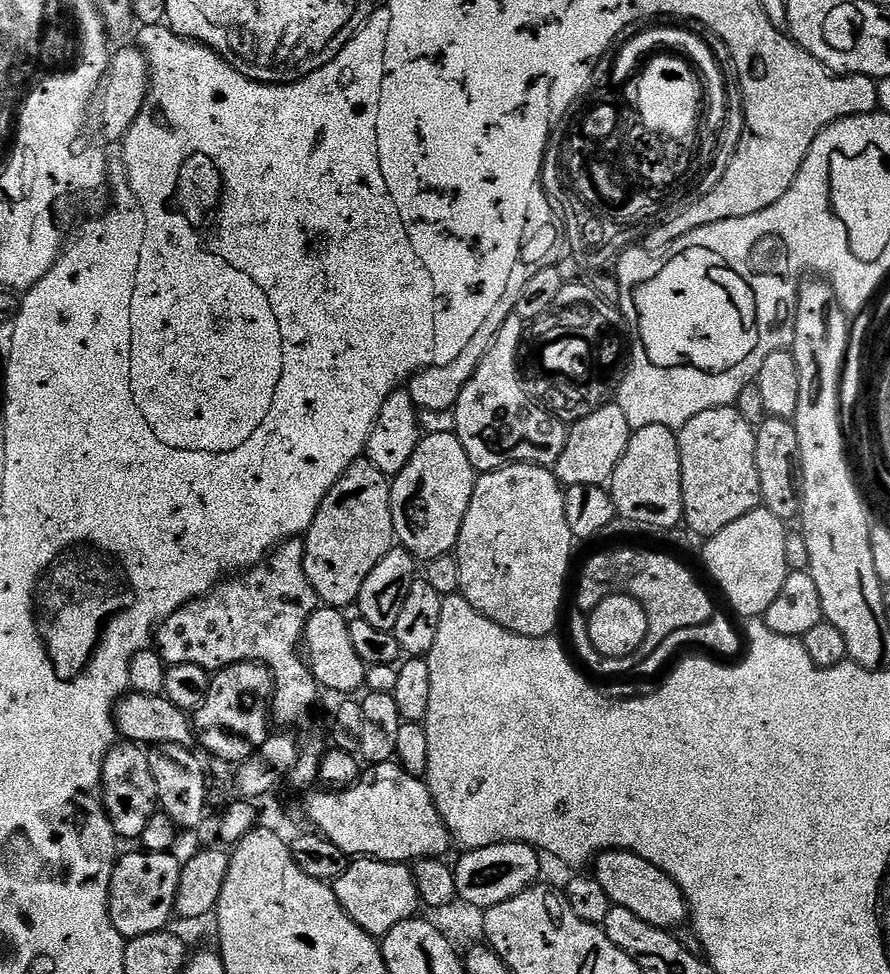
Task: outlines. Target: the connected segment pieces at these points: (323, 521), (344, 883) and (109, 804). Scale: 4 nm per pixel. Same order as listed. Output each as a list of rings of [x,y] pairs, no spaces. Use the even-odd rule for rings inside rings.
[[[367,458],[356,461],[334,482],[334,486],[322,498],[322,506],[308,527],[304,546],[304,569],[312,588],[321,601],[329,600],[336,608],[344,608],[347,604],[355,605],[360,598],[362,582],[374,570],[374,566],[382,557],[392,551],[396,531],[392,525],[392,485],[389,477],[371,464]]]
[[[353,859],[334,881],[334,891],[344,913],[377,938],[394,930],[398,922],[413,919],[417,915],[416,907],[419,909],[422,904],[412,868],[407,863],[394,864],[391,860]]]
[[[117,742],[106,754],[100,768],[102,785],[102,808],[108,811],[111,831],[117,837],[135,841],[146,830],[146,822],[158,811],[156,783],[154,774],[150,774],[148,752],[141,745],[131,742]]]

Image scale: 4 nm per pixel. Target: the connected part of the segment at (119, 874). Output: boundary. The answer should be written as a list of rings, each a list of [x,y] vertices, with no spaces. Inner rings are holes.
[[[135,850],[119,857],[112,866],[112,877],[108,887],[108,913],[112,919],[112,925],[125,938],[141,936],[142,934],[154,934],[163,932],[174,920],[176,910],[176,887],[180,881],[181,861],[175,860],[172,852],[146,852]]]

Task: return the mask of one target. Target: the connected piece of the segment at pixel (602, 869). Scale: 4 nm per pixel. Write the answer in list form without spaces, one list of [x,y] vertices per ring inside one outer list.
[[[605,850],[594,860],[595,880],[612,900],[617,909],[625,908],[632,916],[637,916],[652,928],[676,928],[689,919],[688,903],[684,900],[682,890],[675,882],[641,856],[632,852]]]

